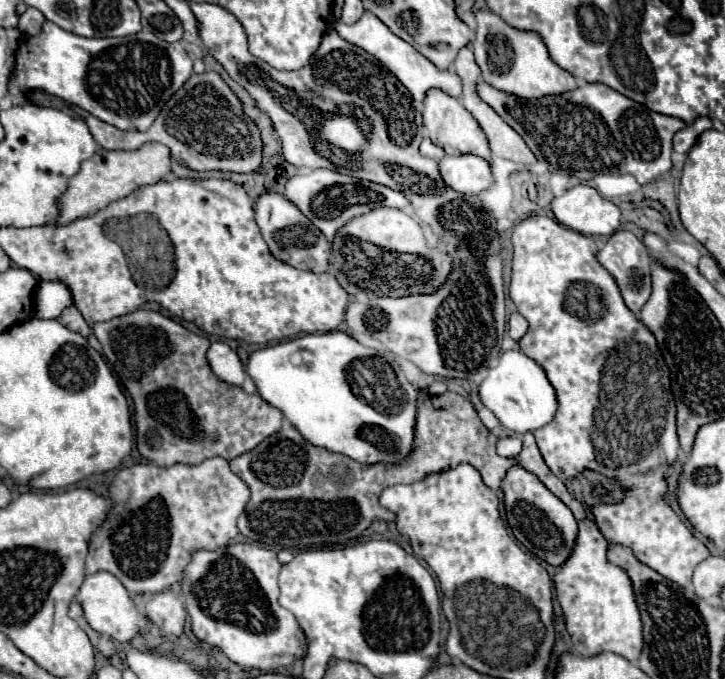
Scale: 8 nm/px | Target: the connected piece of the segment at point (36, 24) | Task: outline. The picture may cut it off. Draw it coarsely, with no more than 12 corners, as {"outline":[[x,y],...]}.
{"outline":[[27,8],[19,16],[23,34],[37,34],[45,16],[37,8]]}

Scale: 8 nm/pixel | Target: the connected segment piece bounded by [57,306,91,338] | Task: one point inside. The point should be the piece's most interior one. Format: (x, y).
(70, 317)

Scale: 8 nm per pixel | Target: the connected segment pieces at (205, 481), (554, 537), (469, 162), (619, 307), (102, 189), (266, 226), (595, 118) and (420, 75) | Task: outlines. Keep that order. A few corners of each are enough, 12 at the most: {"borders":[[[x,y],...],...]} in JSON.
{"borders":[[[225,458],[135,464],[91,536],[87,574],[133,596],[181,582],[239,534]],[[521,464],[501,486],[515,538],[551,566],[577,520]],[[443,156],[445,184],[479,194],[493,182],[483,158]],[[553,218],[513,228],[521,350],[559,400],[551,472],[627,486],[607,542],[687,588],[709,558],[665,500],[669,366]],[[97,146],[59,198],[65,226],[167,178],[167,146]],[[259,196],[267,246],[299,270],[329,272],[329,240],[285,196]],[[605,84],[475,94],[551,172],[671,170],[683,120]],[[375,14],[333,20],[347,42],[373,54],[423,102],[429,90],[453,98],[463,78],[439,70]]]}

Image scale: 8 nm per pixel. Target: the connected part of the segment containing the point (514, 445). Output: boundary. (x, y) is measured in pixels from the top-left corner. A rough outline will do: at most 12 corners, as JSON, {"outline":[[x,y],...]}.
{"outline":[[499,438],[497,454],[513,460],[521,454],[519,438]]}

